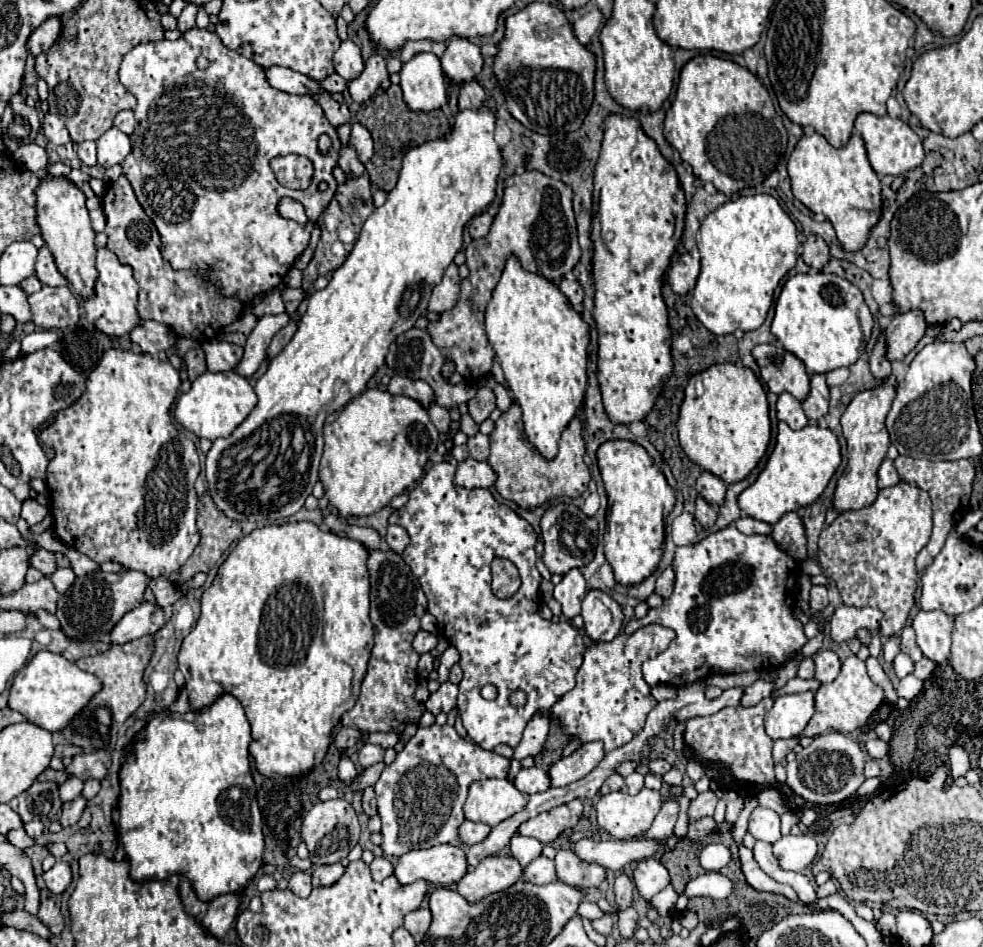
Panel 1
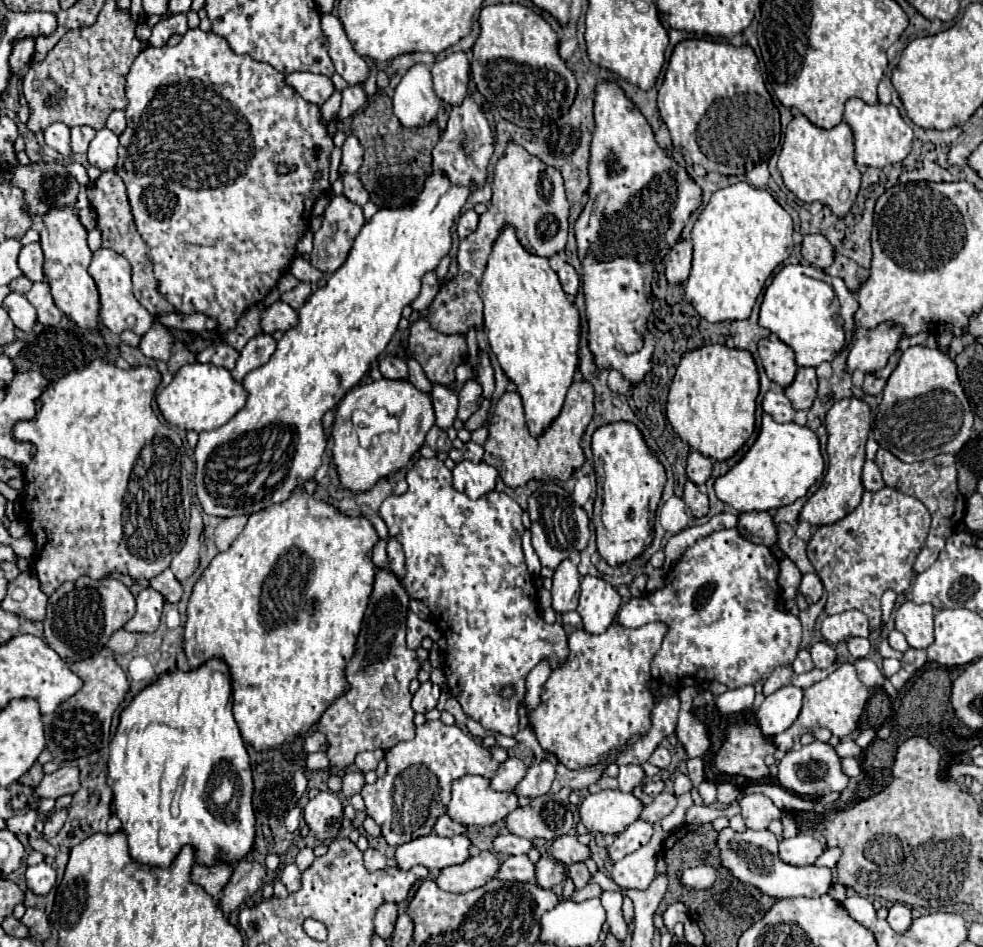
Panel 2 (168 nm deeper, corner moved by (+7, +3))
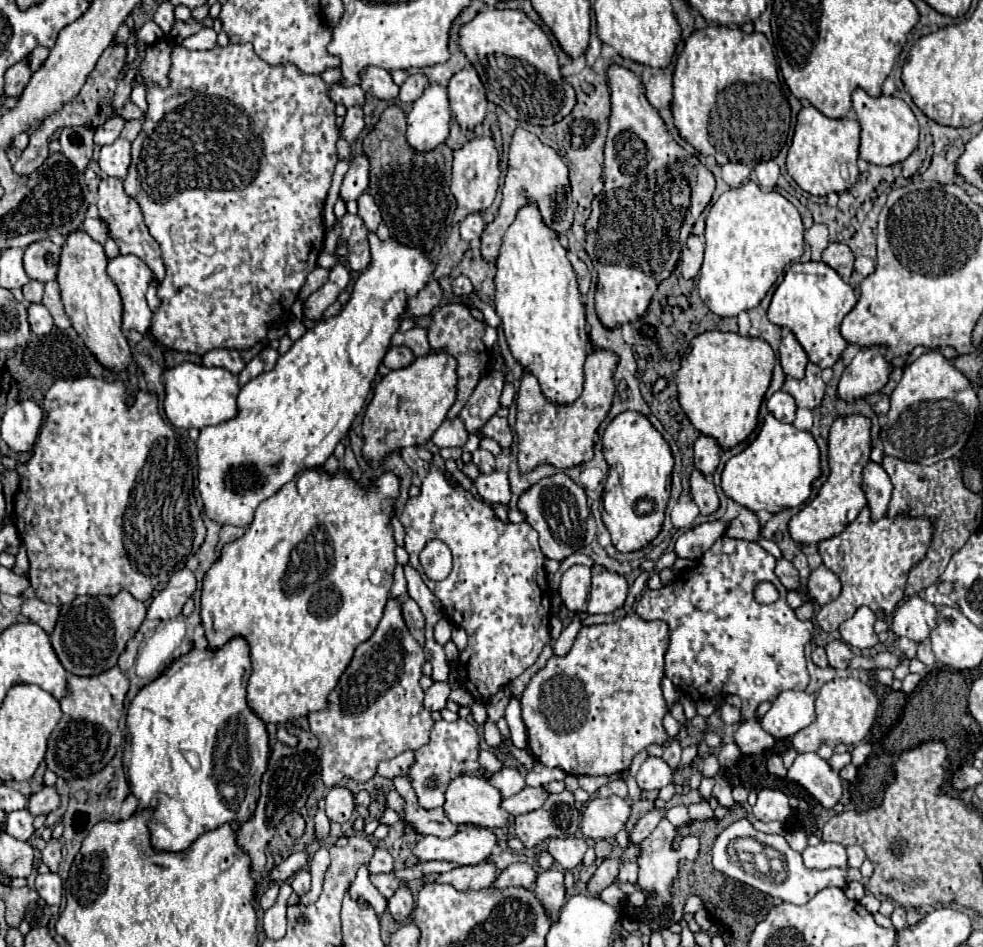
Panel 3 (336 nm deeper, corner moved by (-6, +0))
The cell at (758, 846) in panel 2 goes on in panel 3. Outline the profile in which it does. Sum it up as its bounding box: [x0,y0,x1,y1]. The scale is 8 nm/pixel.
[713,819,847,905]

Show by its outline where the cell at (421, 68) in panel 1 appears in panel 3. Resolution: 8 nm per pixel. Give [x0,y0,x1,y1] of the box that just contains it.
[407,83,451,153]

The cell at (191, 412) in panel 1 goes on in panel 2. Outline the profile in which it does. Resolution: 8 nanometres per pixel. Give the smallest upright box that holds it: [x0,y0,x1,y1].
[156,364,246,430]

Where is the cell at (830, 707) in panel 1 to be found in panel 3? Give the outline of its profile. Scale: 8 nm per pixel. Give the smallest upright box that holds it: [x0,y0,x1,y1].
[793,677,879,753]

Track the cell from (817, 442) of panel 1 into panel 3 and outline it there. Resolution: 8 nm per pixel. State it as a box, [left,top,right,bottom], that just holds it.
[721,413,821,513]

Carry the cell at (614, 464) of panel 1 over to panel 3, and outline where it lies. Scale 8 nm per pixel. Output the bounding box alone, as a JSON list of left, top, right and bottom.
[603,411,673,551]

